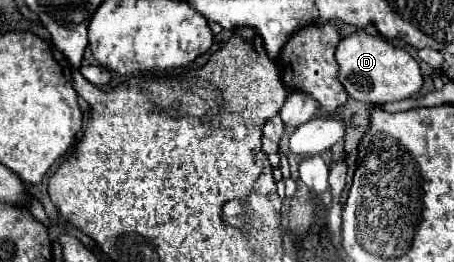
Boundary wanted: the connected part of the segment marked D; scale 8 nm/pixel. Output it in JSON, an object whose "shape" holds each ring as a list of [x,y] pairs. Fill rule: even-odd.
{"shape":[[[355,31],[343,37],[337,43],[335,59],[339,63],[337,79],[345,87],[347,95],[367,105],[383,105],[387,101],[401,101],[413,97],[423,85],[419,63],[407,51],[387,43],[379,35]]]}

